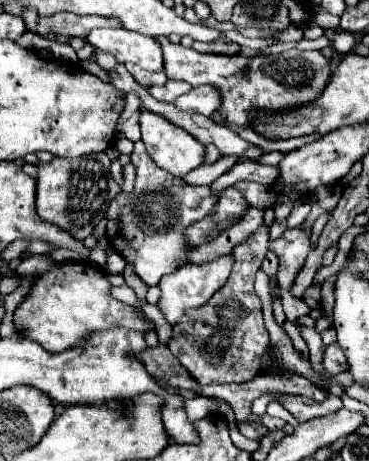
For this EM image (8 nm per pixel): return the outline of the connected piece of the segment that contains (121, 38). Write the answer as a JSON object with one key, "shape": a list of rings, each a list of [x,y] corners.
{"shape":[[[92,29],[86,43],[114,55],[118,63],[136,63],[146,71],[162,71],[162,47],[152,37],[128,29]]]}

